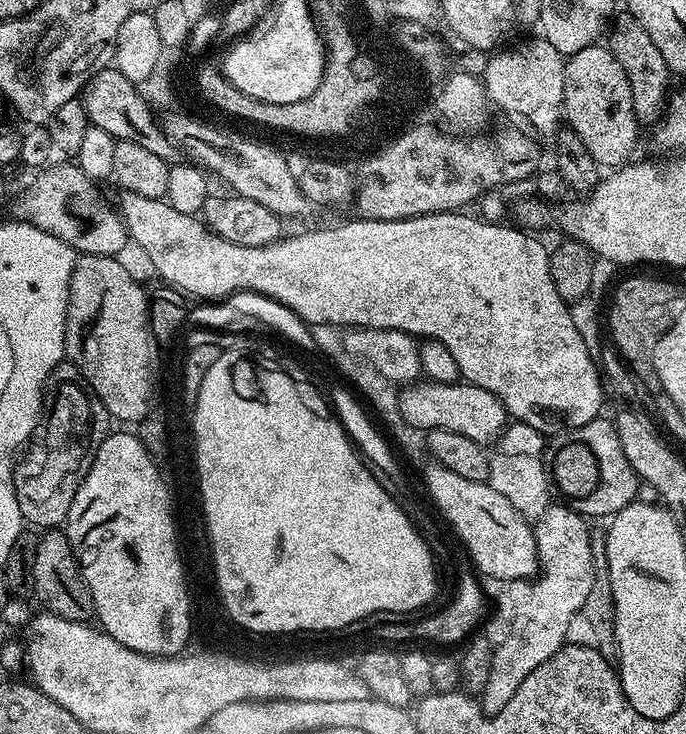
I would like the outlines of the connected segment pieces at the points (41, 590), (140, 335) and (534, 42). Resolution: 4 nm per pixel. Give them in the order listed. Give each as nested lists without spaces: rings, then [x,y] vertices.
[[[48,530],[41,536],[44,537],[34,544],[30,581],[31,591],[36,591],[36,596],[40,599],[39,607],[67,620],[91,621],[94,616],[92,595],[84,575],[80,573],[80,562],[70,546],[67,531]]]
[[[81,255],[77,259],[74,270],[70,274],[68,283],[68,313],[66,314],[66,326],[64,327],[64,351],[67,359],[76,365],[76,369],[82,374],[82,378],[92,389],[93,394],[102,402],[102,406],[108,411],[109,417],[113,421],[125,420],[132,422],[134,417],[140,416],[144,412],[145,401],[148,401],[148,355],[154,351],[154,341],[152,338],[152,327],[148,321],[148,301],[149,293],[140,289],[140,284],[128,273],[128,268],[124,264],[119,264],[120,260],[115,256],[91,256]]]
[[[536,36],[536,38],[532,38],[530,40],[526,40],[520,44],[516,44],[506,50],[501,49],[496,53],[493,53],[486,61],[486,67],[482,73],[482,83],[485,87],[485,92],[489,97],[489,101],[496,107],[496,105],[500,106],[502,109],[526,120],[534,129],[532,129],[537,135],[541,137],[548,136],[548,138],[553,137],[556,132],[559,131],[559,128],[562,124],[563,119],[563,109],[564,109],[564,92],[565,92],[565,59],[561,55],[558,50],[554,49],[554,46],[550,45],[550,42],[546,42],[544,37]]]

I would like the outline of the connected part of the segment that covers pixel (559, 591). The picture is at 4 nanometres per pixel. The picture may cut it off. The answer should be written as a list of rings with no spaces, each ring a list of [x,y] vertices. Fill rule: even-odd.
[[[559,502],[549,506],[541,516],[534,520],[536,534],[536,553],[540,559],[540,571],[535,578],[526,580],[512,580],[512,612],[516,612],[516,628],[512,628],[512,640],[496,652],[496,664],[492,664],[492,680],[488,680],[488,696],[479,696],[480,707],[485,716],[496,716],[514,698],[518,686],[542,662],[546,662],[556,652],[564,647],[569,639],[568,627],[572,620],[564,616],[564,608],[583,609],[586,598],[590,594],[590,586],[594,586],[594,558],[590,554],[590,524],[585,517],[578,515],[567,503]]]

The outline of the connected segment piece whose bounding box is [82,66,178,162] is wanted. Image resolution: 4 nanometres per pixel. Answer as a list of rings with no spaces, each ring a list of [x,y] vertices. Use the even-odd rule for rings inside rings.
[[[114,66],[104,68],[101,72],[95,72],[88,77],[82,93],[84,109],[88,115],[89,125],[106,135],[112,136],[113,141],[133,140],[138,146],[146,146],[150,154],[154,154],[160,160],[175,161],[178,149],[169,140],[167,132],[164,131],[161,121],[156,120],[153,105],[144,100],[139,87],[132,84]]]

